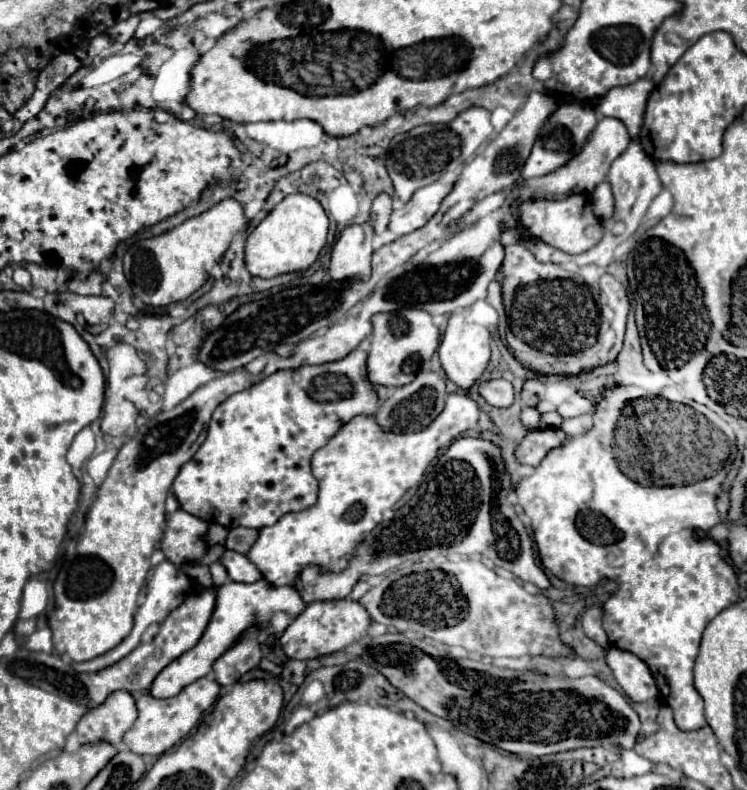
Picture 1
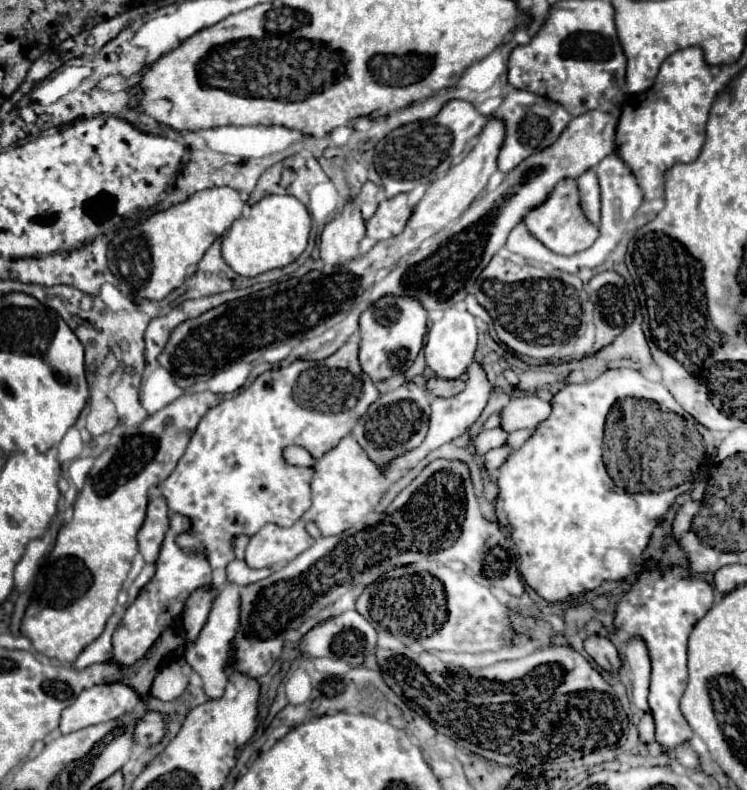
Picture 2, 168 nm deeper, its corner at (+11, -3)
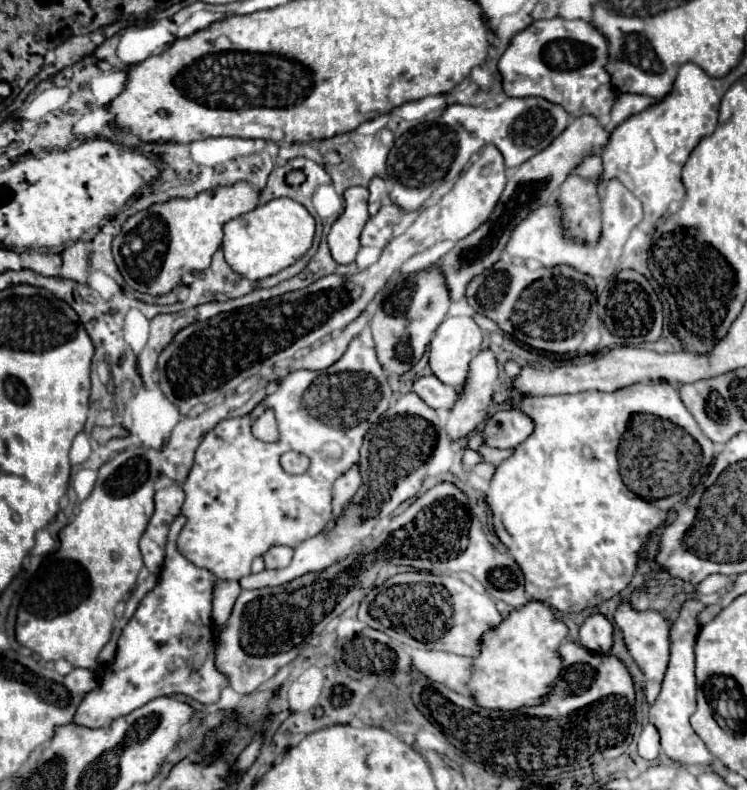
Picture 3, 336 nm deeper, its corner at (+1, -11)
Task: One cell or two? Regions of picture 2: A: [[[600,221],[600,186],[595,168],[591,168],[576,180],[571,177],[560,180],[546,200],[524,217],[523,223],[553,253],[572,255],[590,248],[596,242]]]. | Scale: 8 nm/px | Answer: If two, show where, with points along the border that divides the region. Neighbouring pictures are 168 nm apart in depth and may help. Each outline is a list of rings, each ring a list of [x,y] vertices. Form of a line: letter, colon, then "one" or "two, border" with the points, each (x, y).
A: two, border (576, 180), (583, 214), (597, 225)

